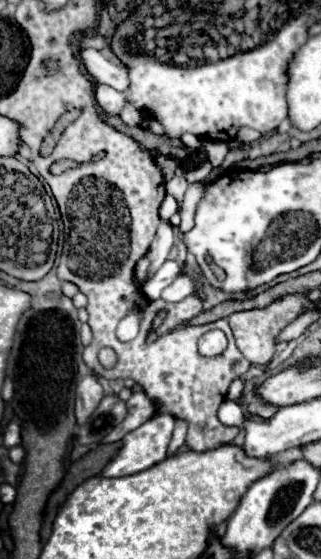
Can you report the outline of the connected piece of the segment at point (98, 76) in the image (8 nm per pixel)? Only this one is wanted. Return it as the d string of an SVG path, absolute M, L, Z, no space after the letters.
M80 48L80 62L84 64L84 70L92 80L108 84L116 90L128 88L126 68L108 50Z

